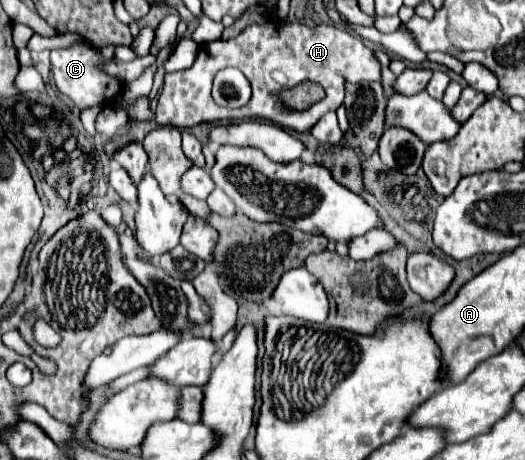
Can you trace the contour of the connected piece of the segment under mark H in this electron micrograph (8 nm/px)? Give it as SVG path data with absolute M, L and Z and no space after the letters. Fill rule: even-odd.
M271 19L267 25L249 25L241 35L233 39L217 39L201 45L193 67L165 75L163 91L157 99L155 121L157 125L189 129L201 121L265 119L271 123L279 123L285 129L307 133L327 111L335 111L341 105L345 81L359 83L379 79L381 65L375 59L373 49L369 49L365 43L361 43L347 31L329 25L319 25L311 29L301 23L279 23ZM223 67L239 69L251 83L253 95L249 103L241 109L223 109L217 107L211 99L211 81L215 73ZM303 81L319 83L325 89L325 99L315 103L311 109L291 111L273 97L273 91L291 89Z

